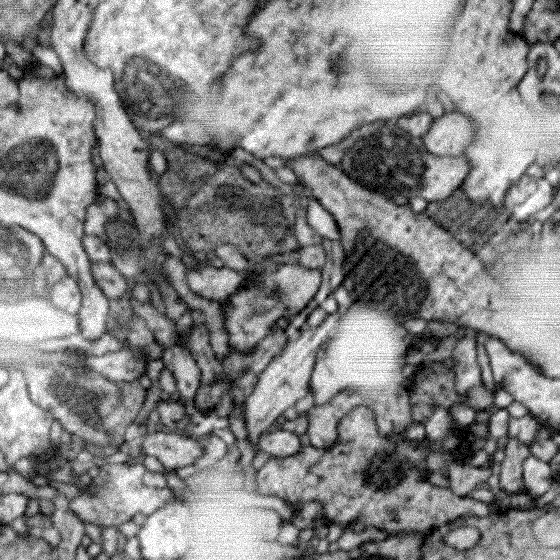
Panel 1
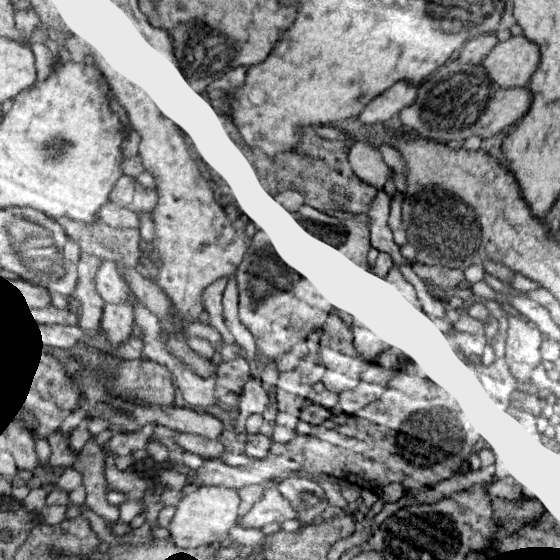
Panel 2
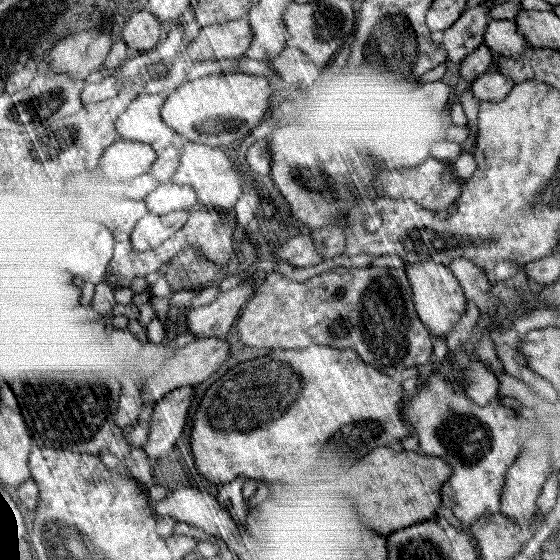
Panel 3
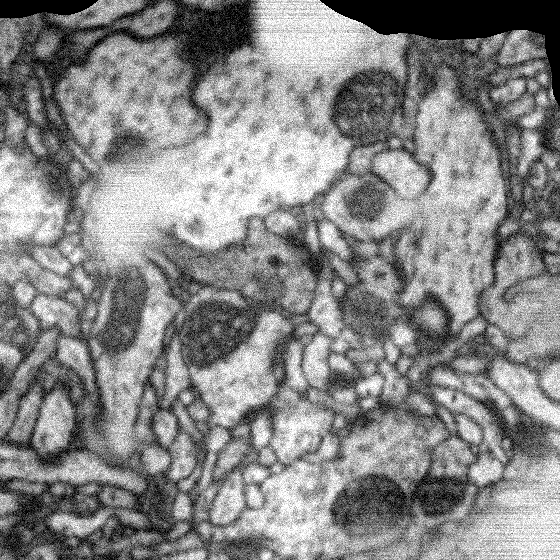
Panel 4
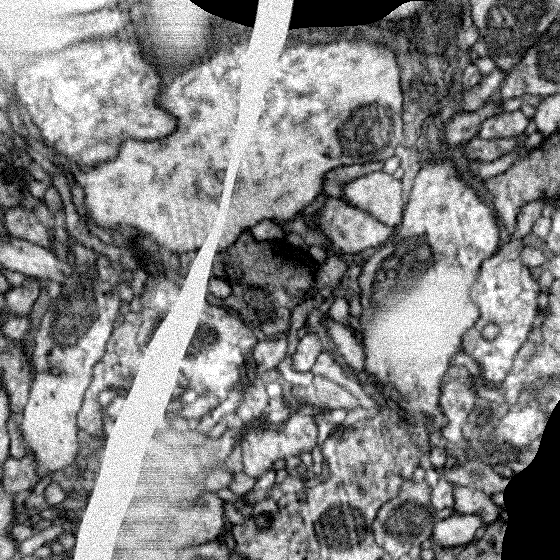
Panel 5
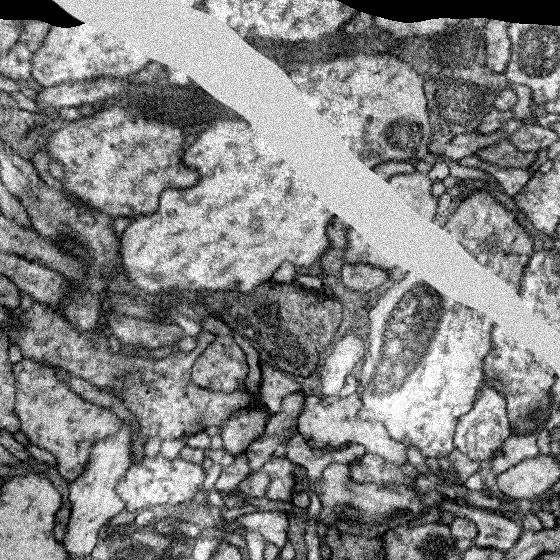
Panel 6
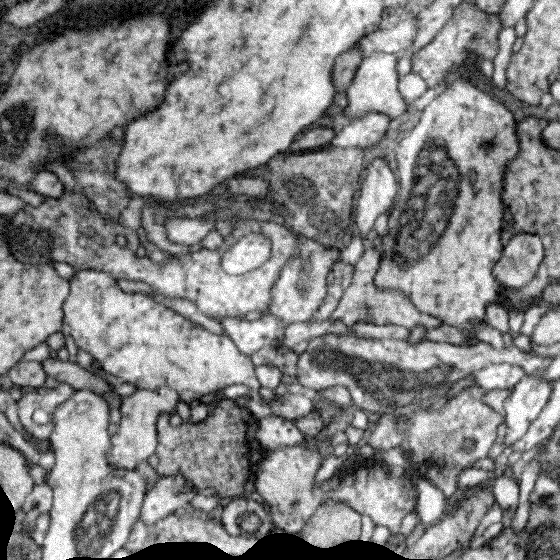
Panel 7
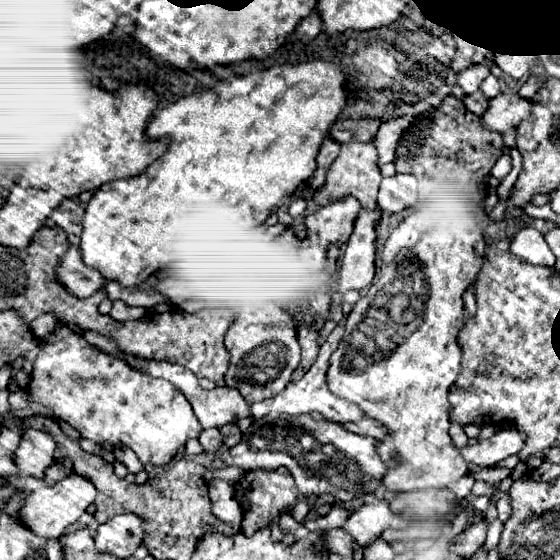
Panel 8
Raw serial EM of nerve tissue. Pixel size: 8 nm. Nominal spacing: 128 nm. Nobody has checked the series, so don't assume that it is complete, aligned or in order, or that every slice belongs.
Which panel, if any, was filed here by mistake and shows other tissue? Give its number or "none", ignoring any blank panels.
3

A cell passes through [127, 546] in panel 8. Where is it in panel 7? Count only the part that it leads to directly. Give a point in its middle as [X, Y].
[171, 491]

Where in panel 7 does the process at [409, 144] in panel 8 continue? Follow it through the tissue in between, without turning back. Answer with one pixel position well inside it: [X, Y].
[469, 30]

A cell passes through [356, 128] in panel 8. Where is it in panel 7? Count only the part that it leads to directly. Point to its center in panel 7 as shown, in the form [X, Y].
[393, 41]

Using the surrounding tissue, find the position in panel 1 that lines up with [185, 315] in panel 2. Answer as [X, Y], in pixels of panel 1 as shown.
[151, 338]

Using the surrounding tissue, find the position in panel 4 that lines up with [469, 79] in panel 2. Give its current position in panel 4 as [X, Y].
[378, 182]

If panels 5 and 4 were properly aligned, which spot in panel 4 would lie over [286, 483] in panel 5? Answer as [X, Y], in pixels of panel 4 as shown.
[311, 467]

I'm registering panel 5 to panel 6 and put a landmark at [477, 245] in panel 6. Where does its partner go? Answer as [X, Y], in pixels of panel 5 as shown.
[432, 241]

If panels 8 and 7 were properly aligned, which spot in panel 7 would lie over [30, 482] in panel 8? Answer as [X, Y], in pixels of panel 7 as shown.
[87, 439]

